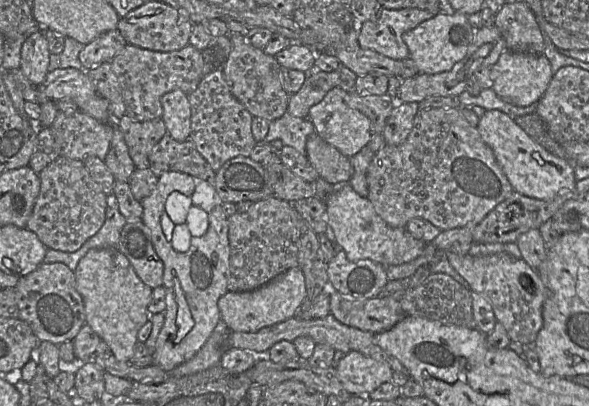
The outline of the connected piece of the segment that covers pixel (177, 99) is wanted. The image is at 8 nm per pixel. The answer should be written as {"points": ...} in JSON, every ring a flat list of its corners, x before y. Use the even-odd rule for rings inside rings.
{"points":[[181,90,165,93,161,98,163,120,168,133,183,142,191,135,191,108,188,95]]}

